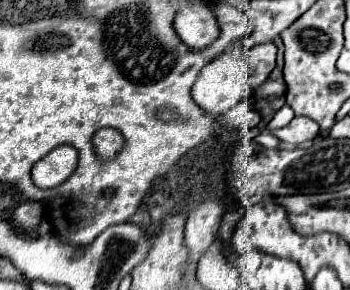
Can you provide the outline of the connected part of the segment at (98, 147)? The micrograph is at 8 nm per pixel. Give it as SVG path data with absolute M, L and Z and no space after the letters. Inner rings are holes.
M101 128L93 136L93 148L101 160L113 160L123 148L123 136L115 128Z

